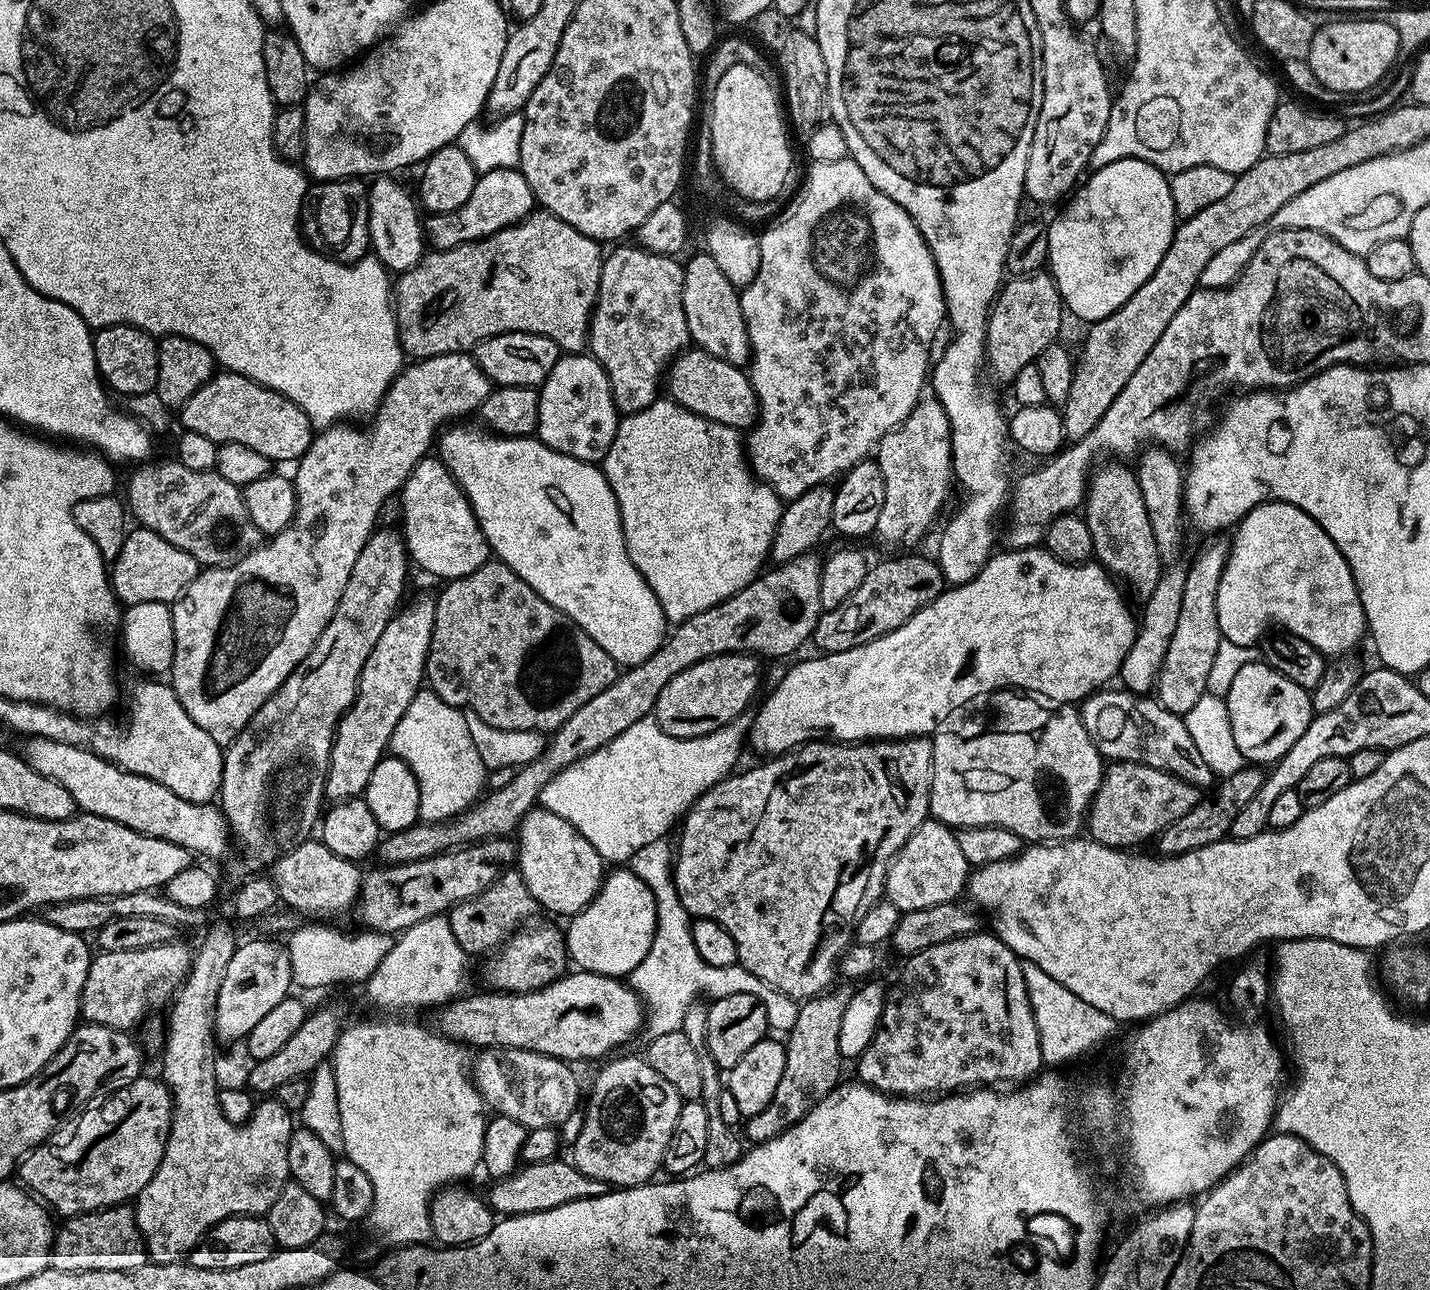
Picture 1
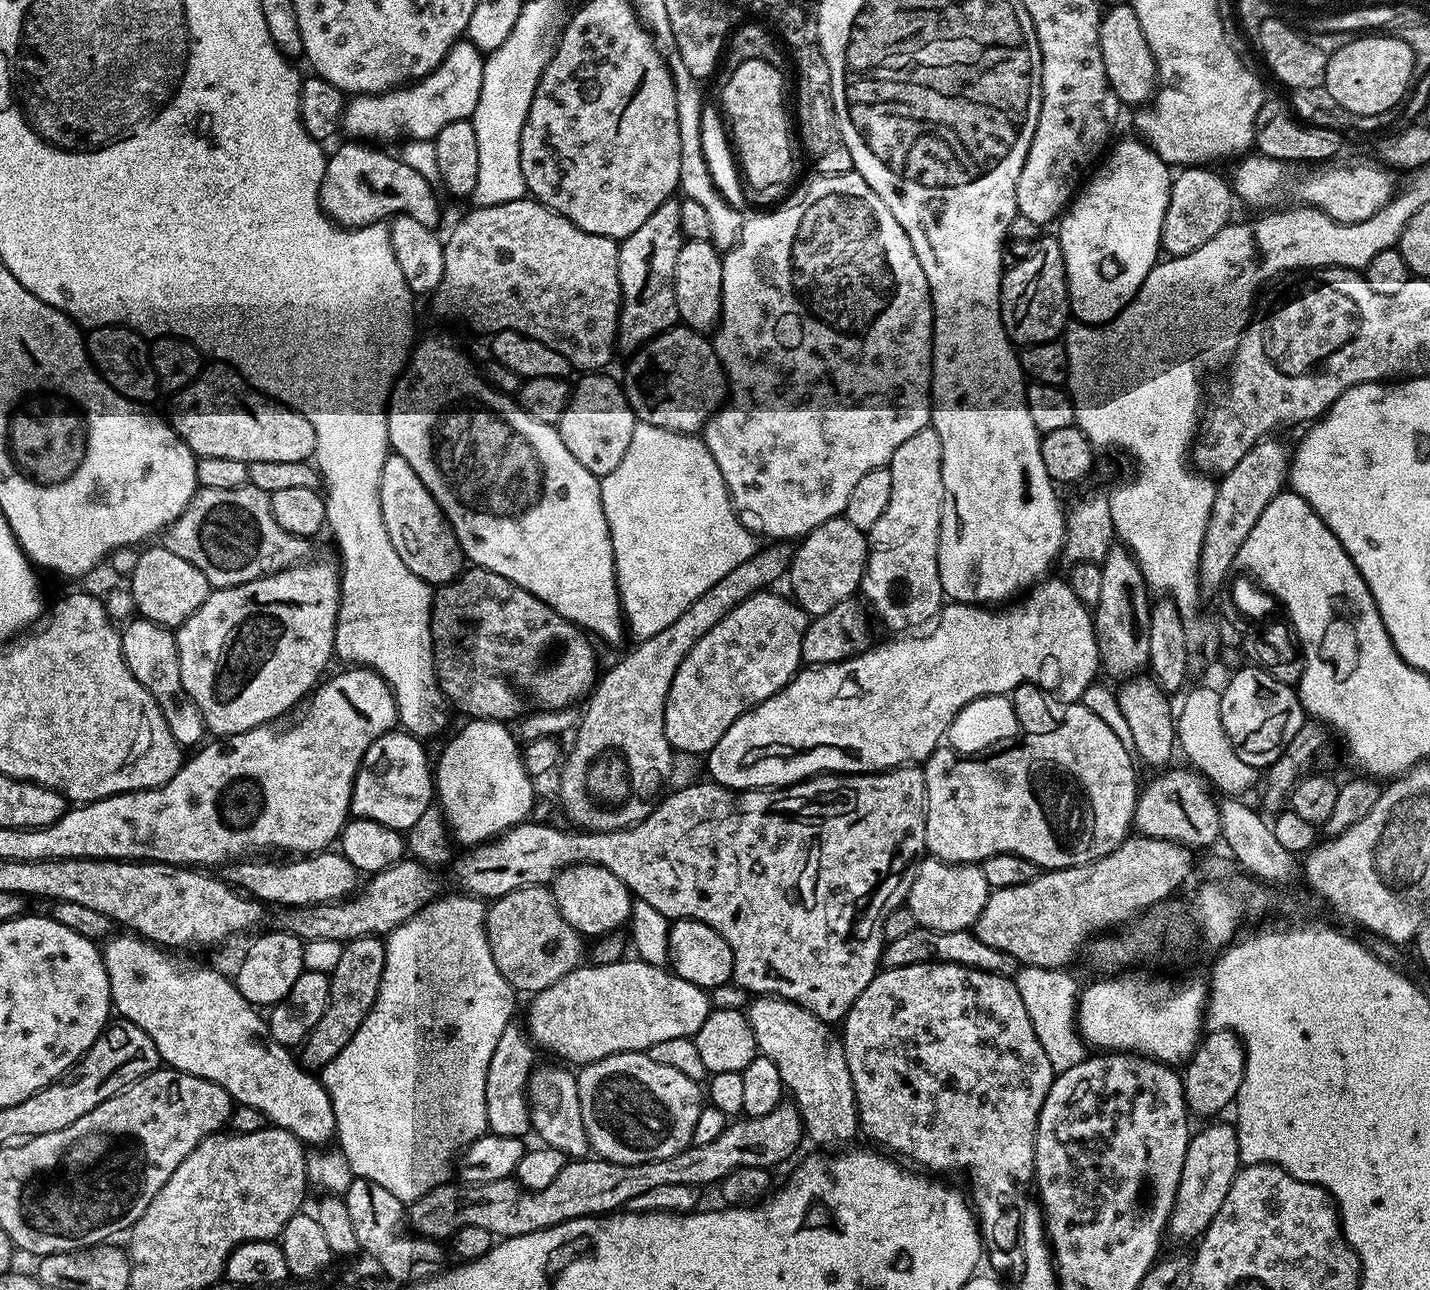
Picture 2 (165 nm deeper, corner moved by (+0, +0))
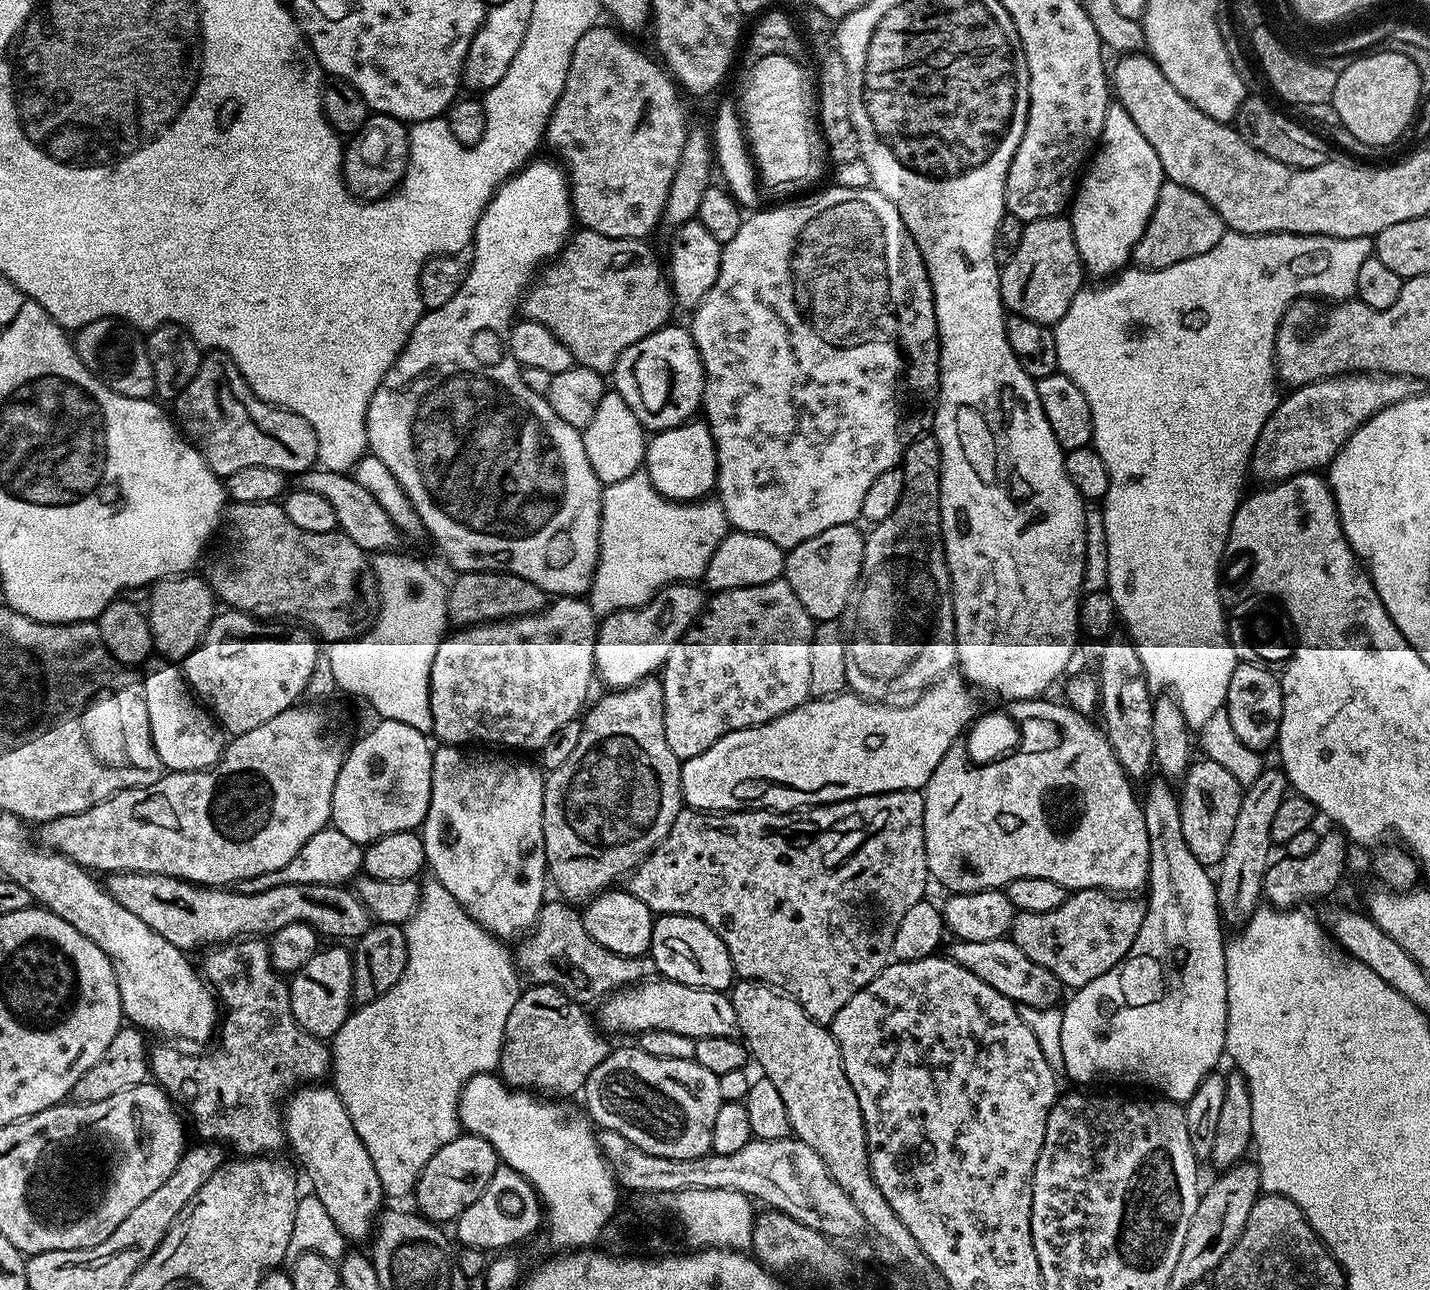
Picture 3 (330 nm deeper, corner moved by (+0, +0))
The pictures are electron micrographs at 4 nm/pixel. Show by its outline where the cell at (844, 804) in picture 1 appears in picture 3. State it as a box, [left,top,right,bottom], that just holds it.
[626,790,930,1026]

